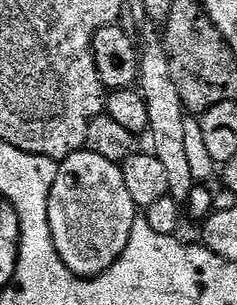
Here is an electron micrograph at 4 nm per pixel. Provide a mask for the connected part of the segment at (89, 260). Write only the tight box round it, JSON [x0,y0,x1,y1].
[48,148,138,278]

